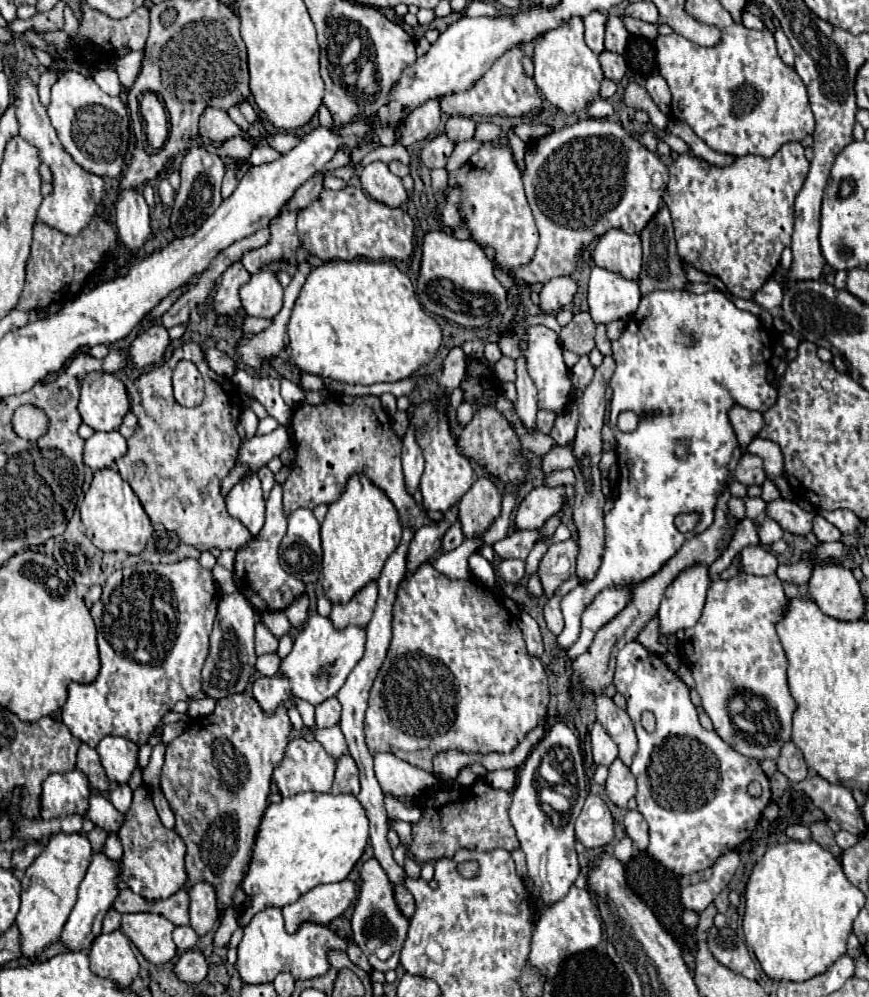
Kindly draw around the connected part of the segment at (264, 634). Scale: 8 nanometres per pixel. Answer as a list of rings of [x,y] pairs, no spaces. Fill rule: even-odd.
[[[257,613],[257,637],[255,637],[257,655],[277,653],[277,647],[279,647],[279,641],[275,639],[275,635],[263,623],[259,623],[259,613]]]

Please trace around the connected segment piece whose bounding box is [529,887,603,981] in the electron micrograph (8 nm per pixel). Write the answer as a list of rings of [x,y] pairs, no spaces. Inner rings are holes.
[[[571,887],[565,899],[561,899],[553,907],[549,907],[539,917],[535,931],[533,931],[533,939],[531,939],[529,961],[533,967],[543,971],[547,981],[551,981],[557,975],[563,959],[567,959],[571,953],[579,953],[579,951],[587,951],[587,949],[597,947],[601,941],[601,931],[603,929],[601,929],[599,911],[591,899],[591,893],[587,889]]]

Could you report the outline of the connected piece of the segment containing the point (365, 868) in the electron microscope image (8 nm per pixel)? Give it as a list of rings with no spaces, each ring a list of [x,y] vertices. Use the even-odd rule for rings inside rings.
[[[371,857],[369,861],[365,861],[361,865],[361,871],[359,871],[359,877],[361,877],[361,883],[359,883],[359,897],[355,901],[355,907],[353,907],[353,915],[351,915],[351,935],[353,935],[353,941],[361,947],[361,951],[367,955],[369,963],[373,969],[377,971],[389,971],[389,969],[395,969],[399,965],[399,953],[403,949],[403,943],[405,943],[405,937],[407,937],[407,929],[409,929],[409,919],[401,913],[401,909],[397,909],[397,901],[393,897],[393,883],[389,881],[387,873],[381,869],[379,861],[375,857]],[[371,915],[377,915],[383,919],[383,923],[389,927],[389,931],[393,933],[393,939],[391,939],[391,949],[393,949],[393,955],[387,959],[387,961],[381,961],[373,949],[369,949],[367,945],[367,937],[365,937],[365,925],[367,925],[367,919]]]

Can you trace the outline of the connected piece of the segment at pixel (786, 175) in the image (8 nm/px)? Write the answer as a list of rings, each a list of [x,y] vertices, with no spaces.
[[[795,141],[785,143],[769,159],[757,155],[745,155],[739,157],[731,167],[703,165],[693,153],[679,155],[679,159],[675,159],[669,167],[669,183],[665,187],[663,201],[667,203],[673,217],[677,253],[681,261],[709,277],[721,279],[733,295],[741,299],[753,299],[757,289],[761,289],[761,285],[775,275],[781,251],[791,245],[793,221],[795,221],[793,203],[805,183],[807,173],[809,173],[809,161],[803,155],[801,143]]]

